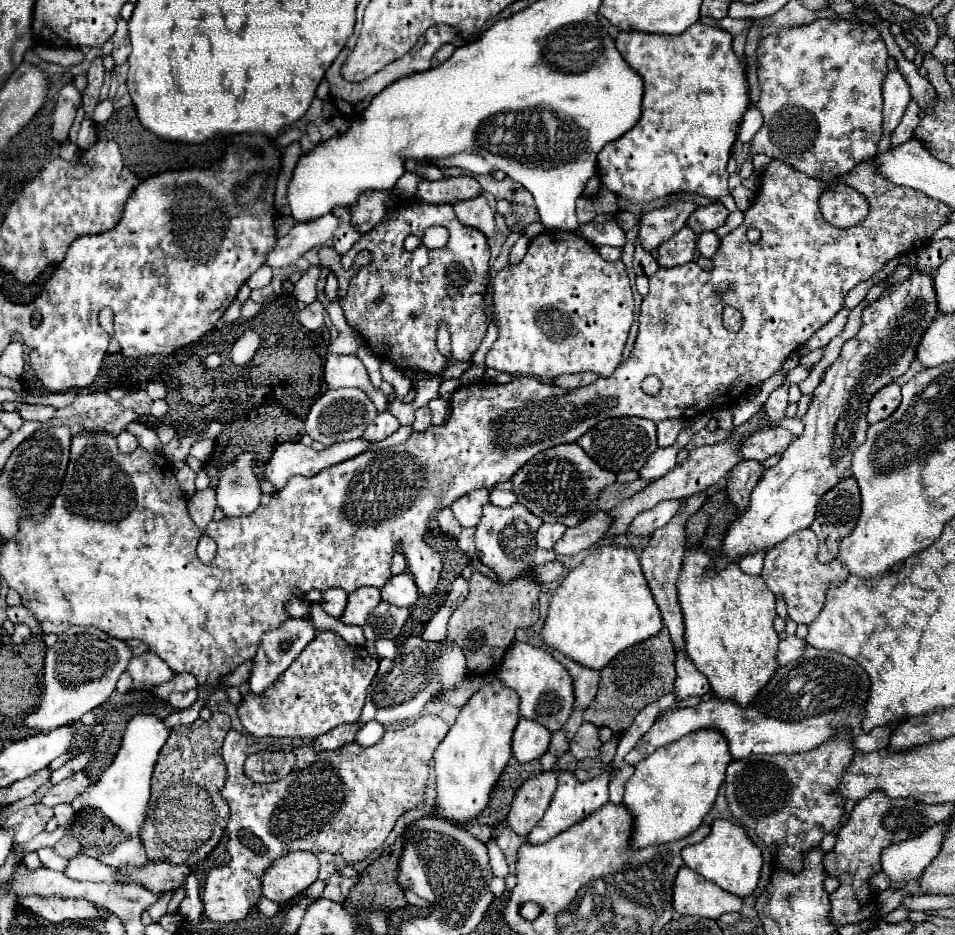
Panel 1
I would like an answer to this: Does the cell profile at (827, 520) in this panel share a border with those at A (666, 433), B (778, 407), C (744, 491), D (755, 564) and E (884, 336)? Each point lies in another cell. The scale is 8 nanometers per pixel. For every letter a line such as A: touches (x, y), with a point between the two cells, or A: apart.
A: apart
B: apart
C: apart
D: apart
E: touches (823, 495)

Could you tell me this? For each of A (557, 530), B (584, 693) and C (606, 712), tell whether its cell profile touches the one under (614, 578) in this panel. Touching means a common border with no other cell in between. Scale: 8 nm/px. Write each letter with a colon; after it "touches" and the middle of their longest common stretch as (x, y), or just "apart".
A: apart
B: touches (573, 659)
C: touches (631, 646)

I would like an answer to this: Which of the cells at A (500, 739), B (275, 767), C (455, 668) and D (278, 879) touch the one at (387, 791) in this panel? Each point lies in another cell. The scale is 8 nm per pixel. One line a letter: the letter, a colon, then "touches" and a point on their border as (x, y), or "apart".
A: touches (437, 746)
B: touches (283, 751)
C: touches (404, 721)
D: touches (279, 858)

